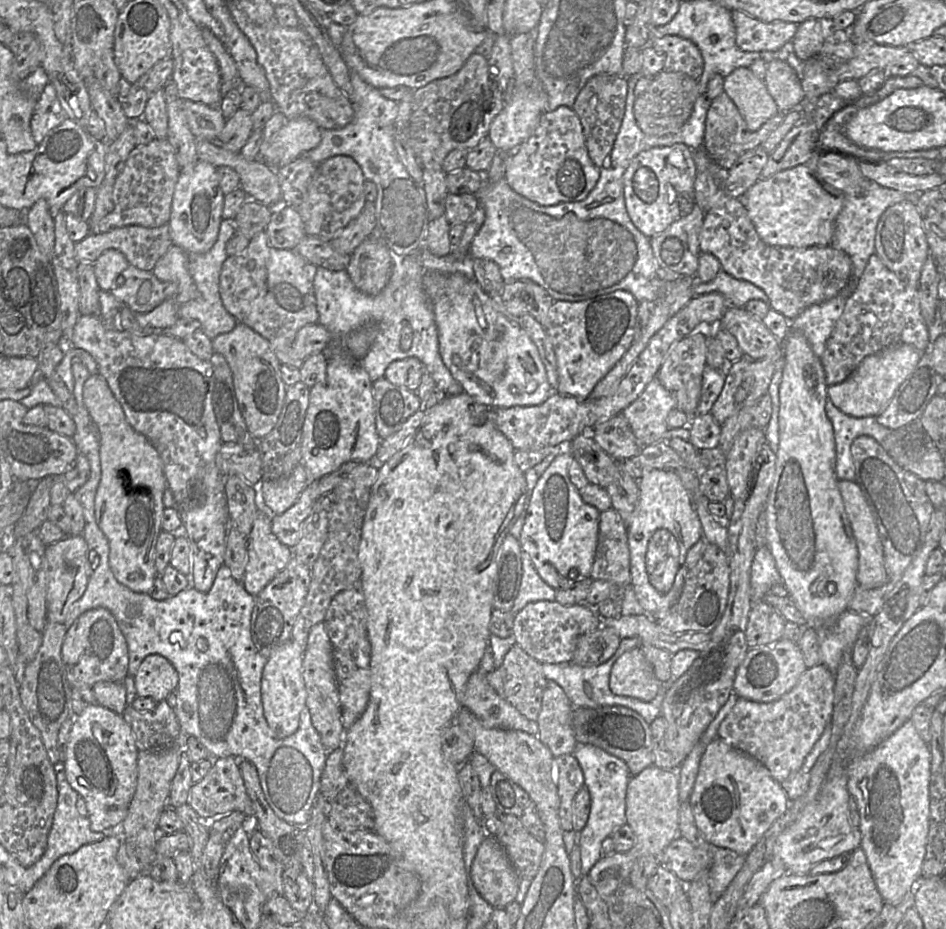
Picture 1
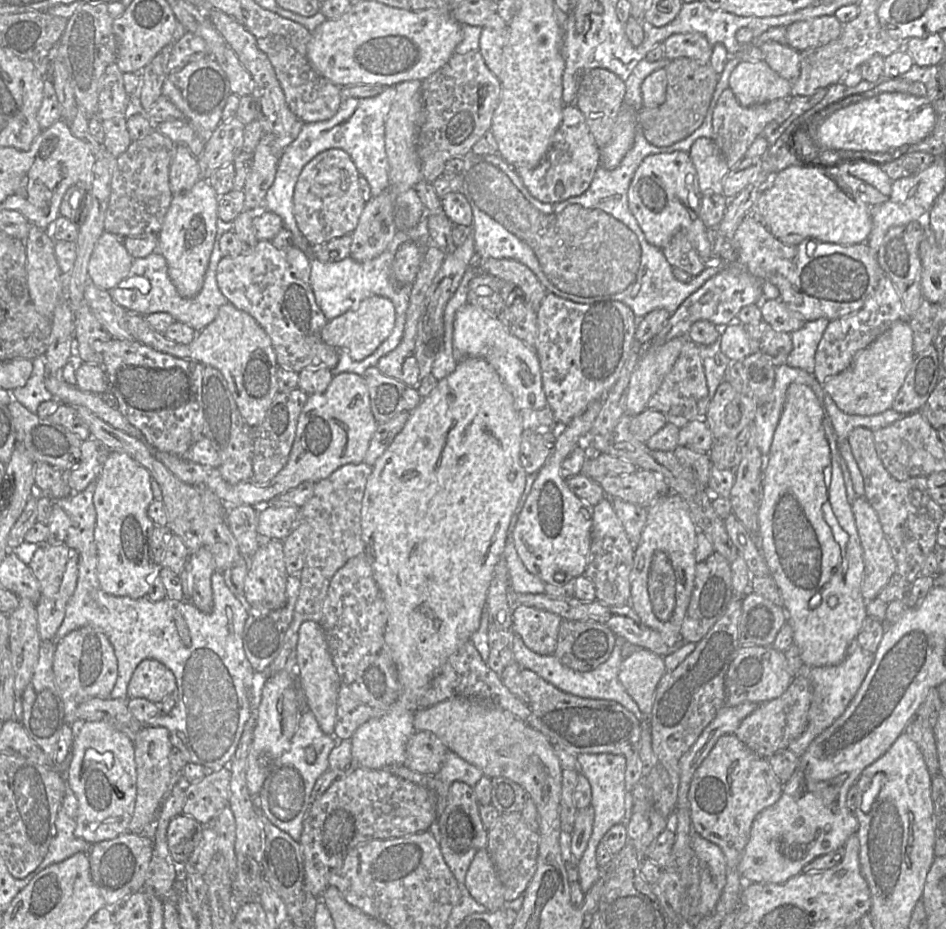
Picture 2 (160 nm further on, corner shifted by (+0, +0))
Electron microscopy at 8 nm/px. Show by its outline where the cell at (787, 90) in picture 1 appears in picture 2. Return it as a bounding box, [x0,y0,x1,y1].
[760,41,800,84]

